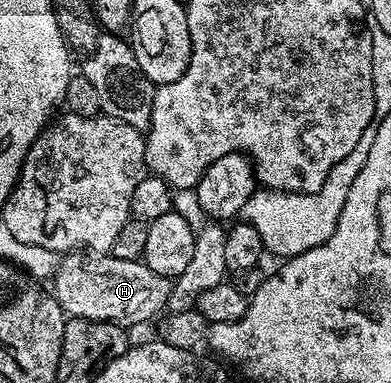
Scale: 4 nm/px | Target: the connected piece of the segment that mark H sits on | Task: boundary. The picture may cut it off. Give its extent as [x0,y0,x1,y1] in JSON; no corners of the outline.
[53,251,173,327]

